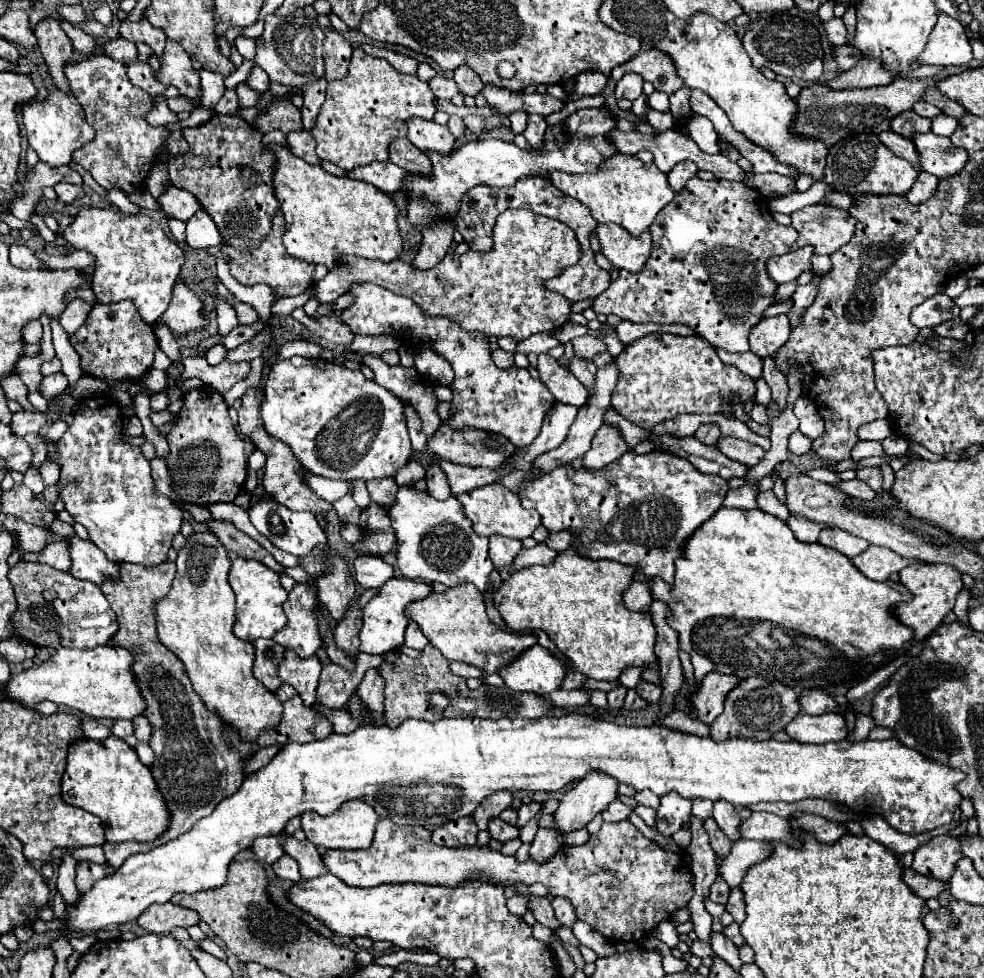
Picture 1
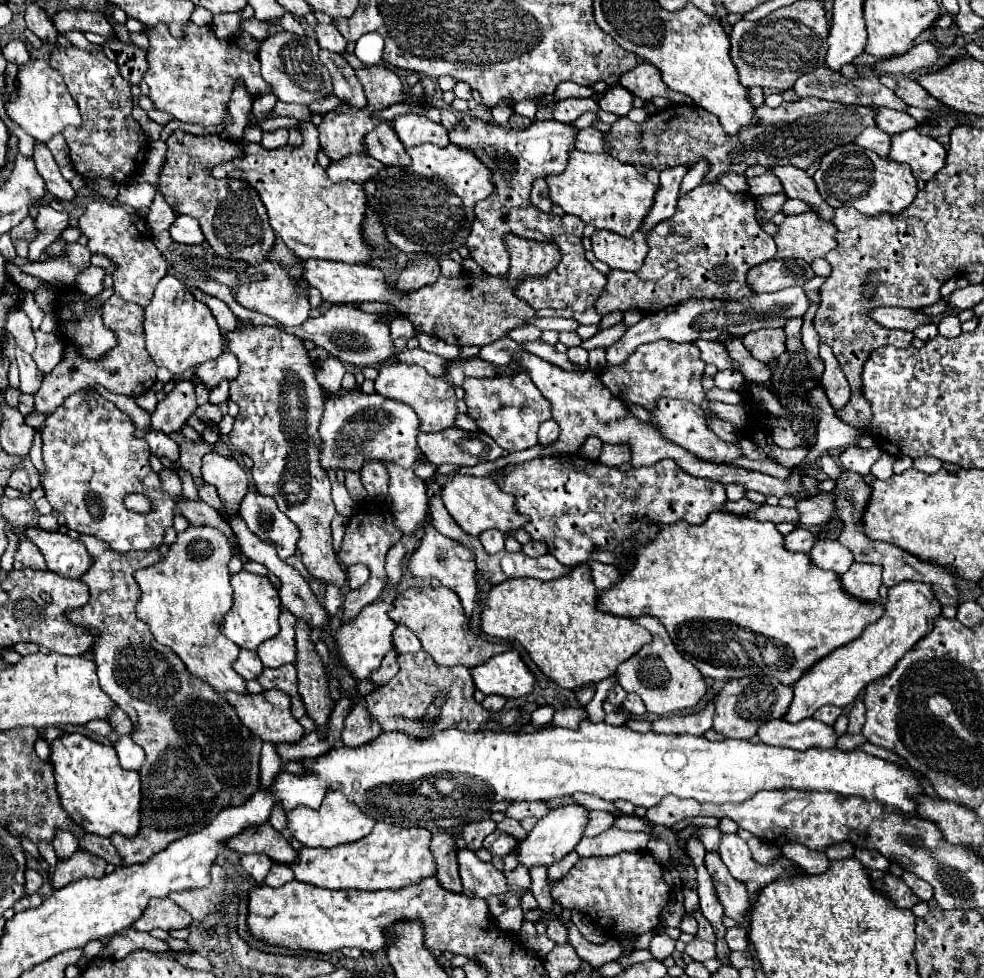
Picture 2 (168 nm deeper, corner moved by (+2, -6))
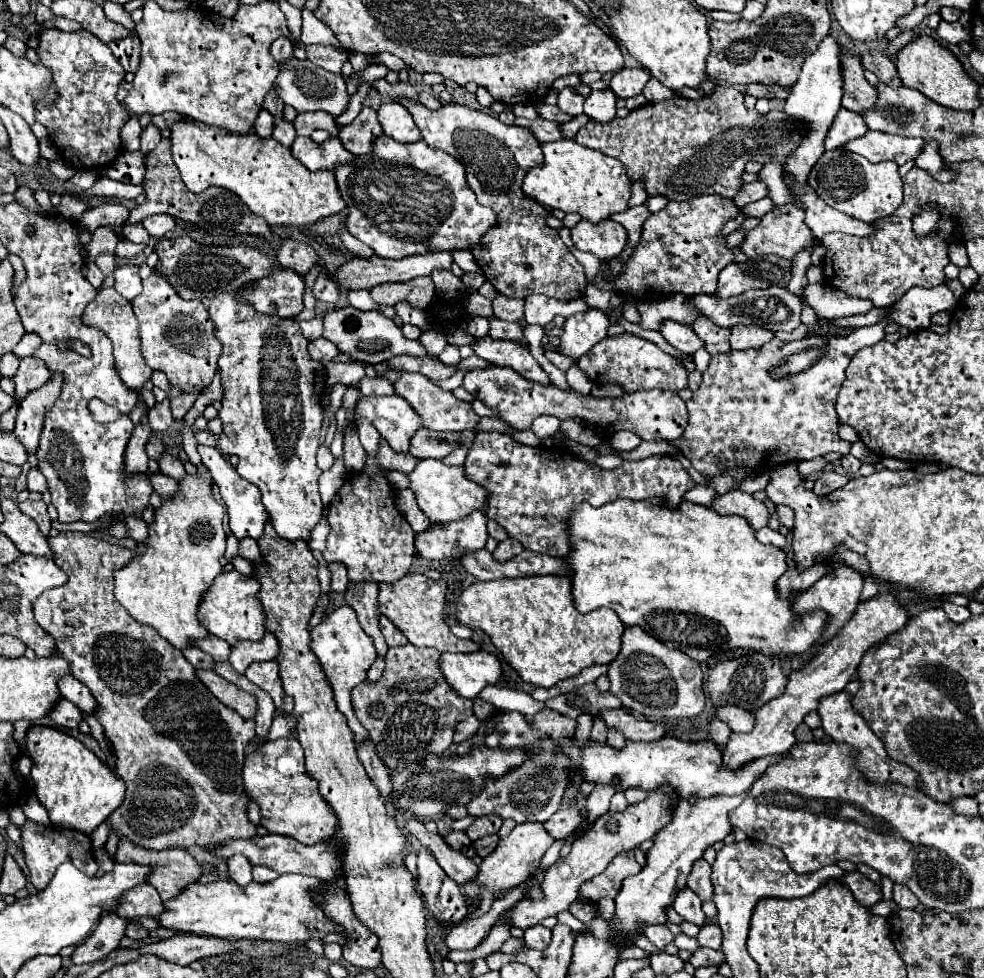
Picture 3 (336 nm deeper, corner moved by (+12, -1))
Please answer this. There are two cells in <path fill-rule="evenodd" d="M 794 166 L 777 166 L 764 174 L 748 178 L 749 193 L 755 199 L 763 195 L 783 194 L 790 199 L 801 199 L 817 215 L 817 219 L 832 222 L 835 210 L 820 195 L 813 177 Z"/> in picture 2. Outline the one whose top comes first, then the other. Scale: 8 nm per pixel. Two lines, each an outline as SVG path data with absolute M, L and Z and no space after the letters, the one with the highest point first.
M777 166L771 168L776 177L780 178L784 188L784 197L801 199L817 215L817 219L832 222L835 210L830 207L820 195L813 177L806 175L806 171L794 166Z
M771 168L765 170L764 174L748 178L749 193L755 199L763 195L784 195L784 188L780 178L774 175L774 172L771 171Z

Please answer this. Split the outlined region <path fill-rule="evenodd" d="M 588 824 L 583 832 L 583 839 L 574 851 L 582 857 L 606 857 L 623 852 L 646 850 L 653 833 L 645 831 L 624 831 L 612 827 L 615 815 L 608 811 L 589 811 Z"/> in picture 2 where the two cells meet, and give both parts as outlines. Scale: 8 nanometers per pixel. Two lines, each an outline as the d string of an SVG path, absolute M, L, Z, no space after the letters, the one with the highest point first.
M589 811L588 824L584 829L583 836L591 838L601 835L603 831L607 831L615 820L615 815L608 811Z
M610 826L597 837L585 837L577 844L574 851L582 857L606 857L618 855L623 852L636 852L646 850L648 841L653 833L645 831L624 831Z

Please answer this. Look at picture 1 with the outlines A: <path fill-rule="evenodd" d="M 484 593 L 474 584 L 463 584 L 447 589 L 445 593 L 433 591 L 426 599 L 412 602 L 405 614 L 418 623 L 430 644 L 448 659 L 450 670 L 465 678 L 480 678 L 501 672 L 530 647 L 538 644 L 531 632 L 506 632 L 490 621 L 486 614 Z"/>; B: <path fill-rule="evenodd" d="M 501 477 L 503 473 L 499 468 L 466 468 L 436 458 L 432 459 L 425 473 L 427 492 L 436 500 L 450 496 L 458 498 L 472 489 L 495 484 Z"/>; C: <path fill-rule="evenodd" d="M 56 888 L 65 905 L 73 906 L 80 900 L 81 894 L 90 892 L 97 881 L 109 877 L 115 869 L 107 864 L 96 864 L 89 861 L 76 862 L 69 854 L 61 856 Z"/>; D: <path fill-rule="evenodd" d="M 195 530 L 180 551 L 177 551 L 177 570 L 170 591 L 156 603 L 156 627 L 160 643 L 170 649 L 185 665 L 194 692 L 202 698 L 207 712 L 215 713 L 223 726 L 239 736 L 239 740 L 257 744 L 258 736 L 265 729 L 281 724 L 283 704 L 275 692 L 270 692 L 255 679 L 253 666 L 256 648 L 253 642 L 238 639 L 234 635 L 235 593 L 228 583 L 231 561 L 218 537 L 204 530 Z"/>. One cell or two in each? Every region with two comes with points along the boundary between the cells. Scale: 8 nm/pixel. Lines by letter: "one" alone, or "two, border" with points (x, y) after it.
A: two, border (449, 662), (451, 660), (465, 662), (477, 667), (484, 674)
B: two, border (438, 459), (441, 469), (446, 475), (451, 495)
C: two, border (77, 862), (74, 870), (74, 881), (75, 886), (81, 893)
D: one

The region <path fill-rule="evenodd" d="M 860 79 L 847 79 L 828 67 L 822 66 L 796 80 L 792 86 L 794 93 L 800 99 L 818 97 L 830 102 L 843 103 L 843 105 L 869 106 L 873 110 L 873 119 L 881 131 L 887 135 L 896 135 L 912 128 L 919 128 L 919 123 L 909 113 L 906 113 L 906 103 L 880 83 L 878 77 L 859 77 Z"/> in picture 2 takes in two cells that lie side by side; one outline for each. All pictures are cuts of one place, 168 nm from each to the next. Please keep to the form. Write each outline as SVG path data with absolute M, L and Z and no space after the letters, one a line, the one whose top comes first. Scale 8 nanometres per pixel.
M822 66L797 79L792 89L800 99L818 97L818 99L843 103L843 105L878 106L906 112L906 103L899 99L899 97L894 94L894 91L882 85L880 81L878 81L878 77L860 76L859 78L860 79L847 79L841 74L828 70L828 67Z
M871 106L873 119L881 131L887 135L896 135L912 128L919 128L919 123L909 113L887 109L886 107Z

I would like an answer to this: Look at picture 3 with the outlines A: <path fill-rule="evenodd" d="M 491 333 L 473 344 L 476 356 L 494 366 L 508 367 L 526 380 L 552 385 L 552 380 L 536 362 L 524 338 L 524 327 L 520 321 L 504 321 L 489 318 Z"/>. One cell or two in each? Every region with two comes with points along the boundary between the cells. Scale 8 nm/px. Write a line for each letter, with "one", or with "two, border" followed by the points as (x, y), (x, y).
A: two, border (490, 334), (494, 339), (510, 339), (528, 347)

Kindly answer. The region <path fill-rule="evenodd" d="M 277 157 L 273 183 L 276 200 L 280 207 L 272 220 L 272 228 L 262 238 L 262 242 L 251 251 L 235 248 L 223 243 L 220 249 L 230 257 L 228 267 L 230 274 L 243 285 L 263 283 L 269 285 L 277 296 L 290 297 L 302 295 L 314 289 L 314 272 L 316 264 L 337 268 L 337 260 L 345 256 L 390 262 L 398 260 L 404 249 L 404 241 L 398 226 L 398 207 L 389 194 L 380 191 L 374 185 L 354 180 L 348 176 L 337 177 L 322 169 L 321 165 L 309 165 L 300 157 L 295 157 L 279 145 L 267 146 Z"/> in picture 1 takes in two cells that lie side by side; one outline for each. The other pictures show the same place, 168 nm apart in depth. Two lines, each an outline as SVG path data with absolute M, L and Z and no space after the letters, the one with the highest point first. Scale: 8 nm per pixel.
M279 145L267 146L277 157L273 183L279 210L284 215L285 230L282 243L286 252L295 260L305 263L321 264L328 270L337 268L337 260L345 256L390 262L398 260L404 249L404 241L398 226L398 207L389 194L380 191L374 185L354 180L348 176L337 177L322 169L321 165L309 165L300 157L295 157Z
M278 210L273 217L270 232L253 250L240 250L233 245L223 243L220 249L230 257L227 265L232 277L243 285L256 283L269 285L277 296L283 297L302 295L305 291L314 289L313 279L316 264L295 260L286 252L282 243L283 230L285 230L285 219L281 210Z

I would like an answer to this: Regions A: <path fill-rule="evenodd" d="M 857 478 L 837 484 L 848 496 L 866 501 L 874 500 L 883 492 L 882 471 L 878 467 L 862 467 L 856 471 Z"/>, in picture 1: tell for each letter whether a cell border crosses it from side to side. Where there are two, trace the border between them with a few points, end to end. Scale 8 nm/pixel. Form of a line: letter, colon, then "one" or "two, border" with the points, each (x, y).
A: two, border (857, 478), (863, 480), (879, 493)

